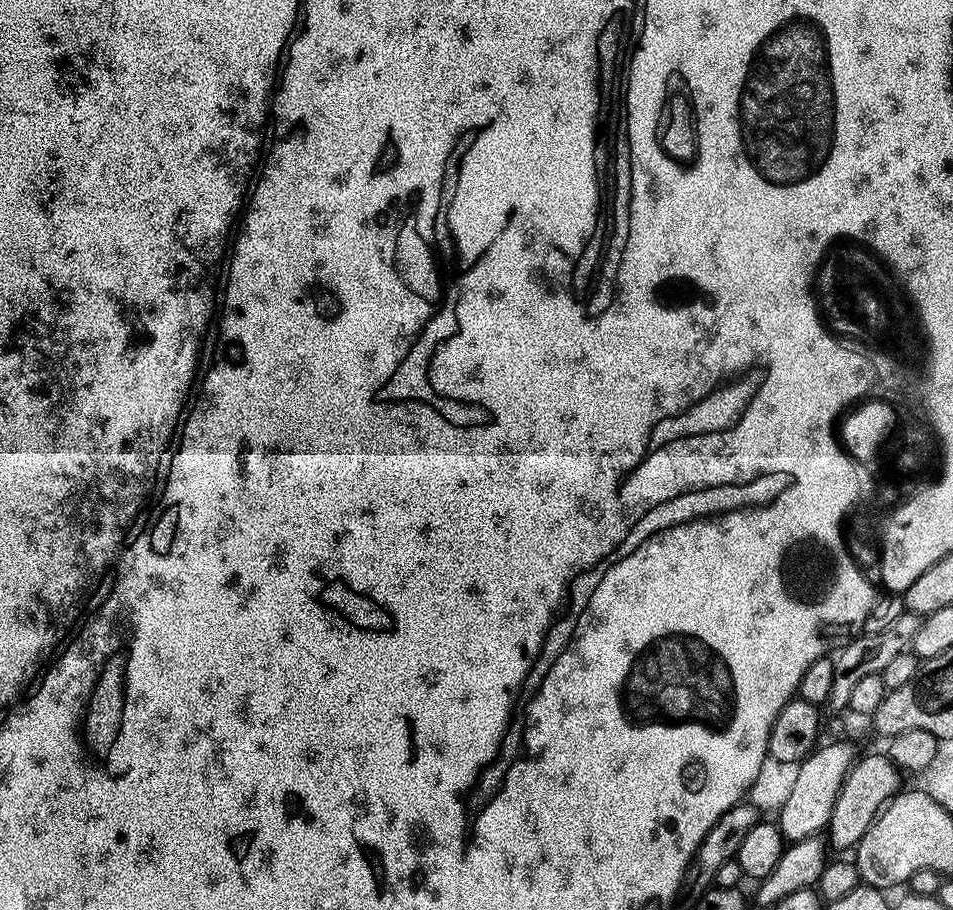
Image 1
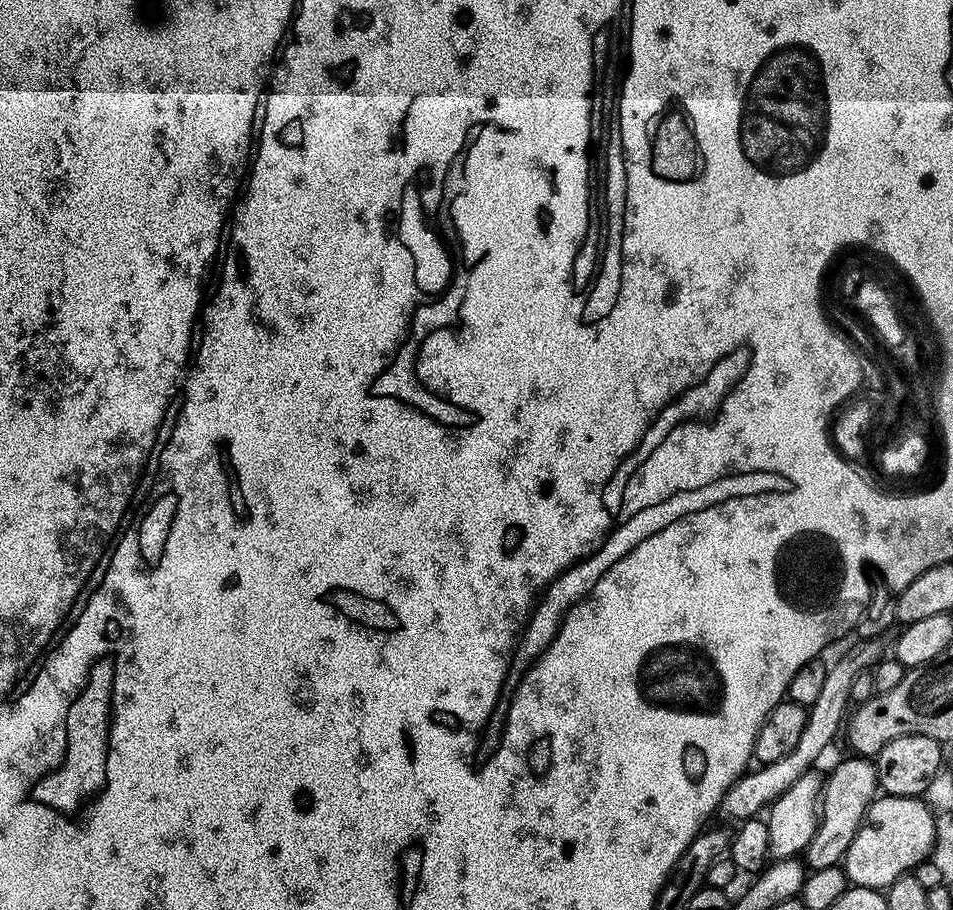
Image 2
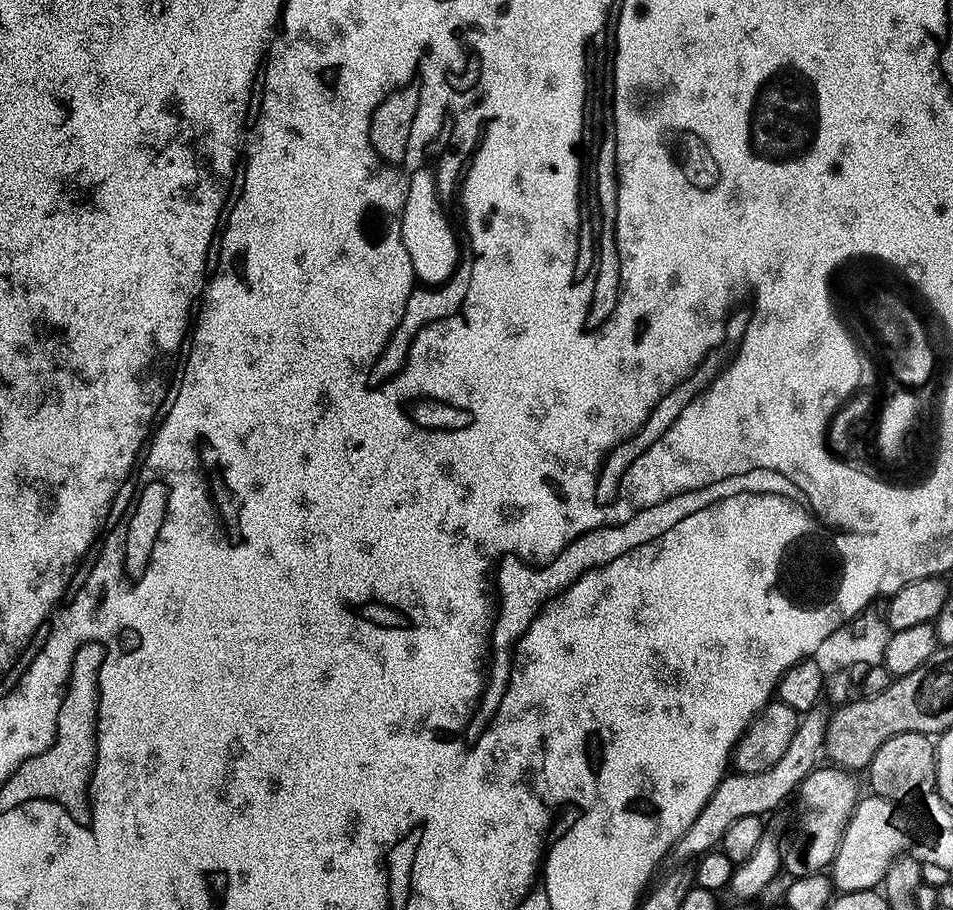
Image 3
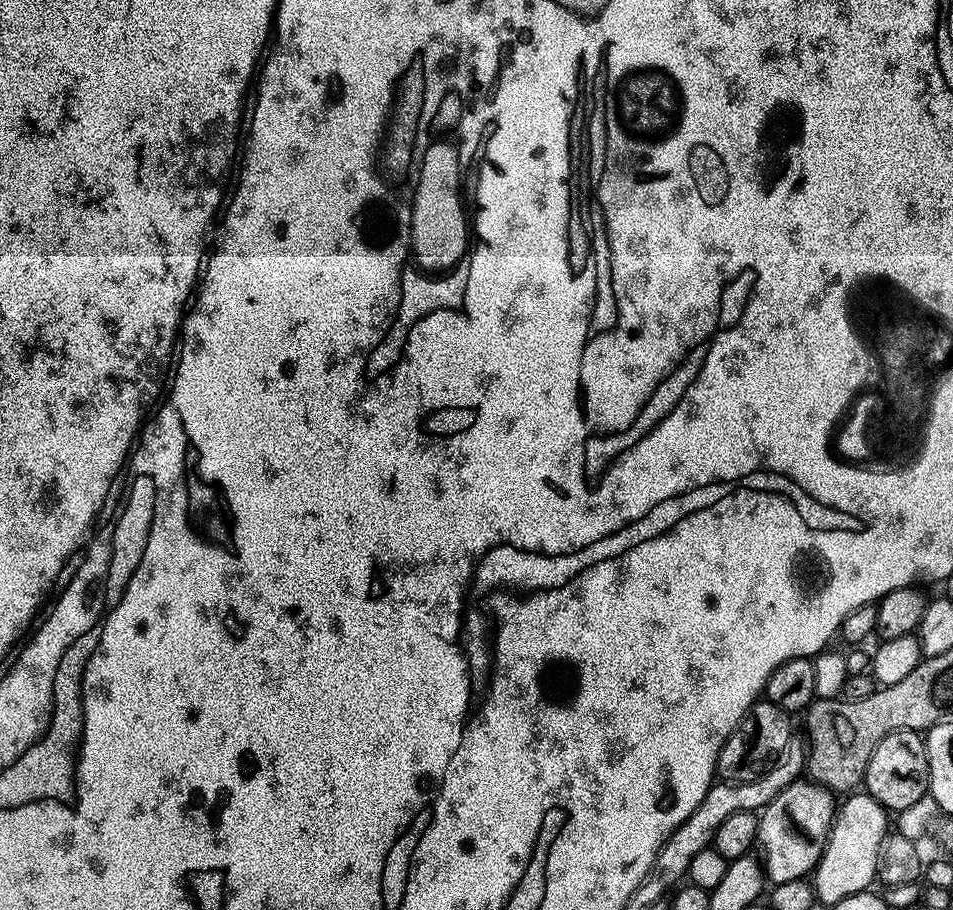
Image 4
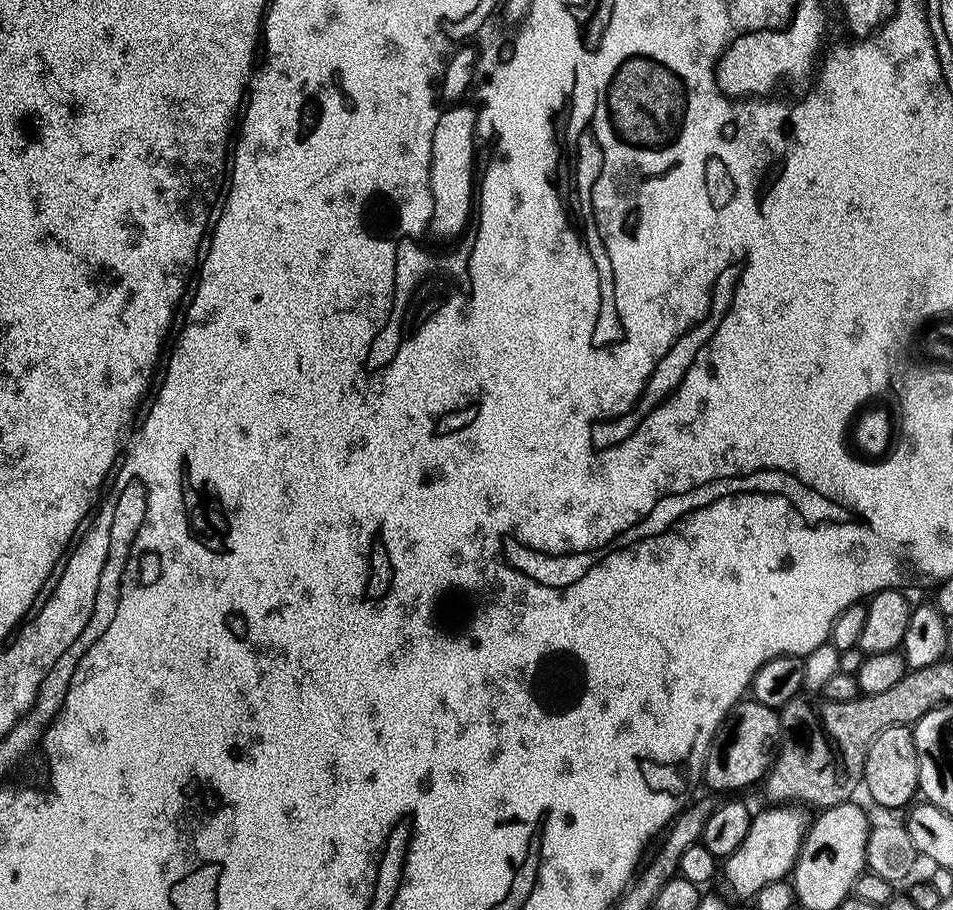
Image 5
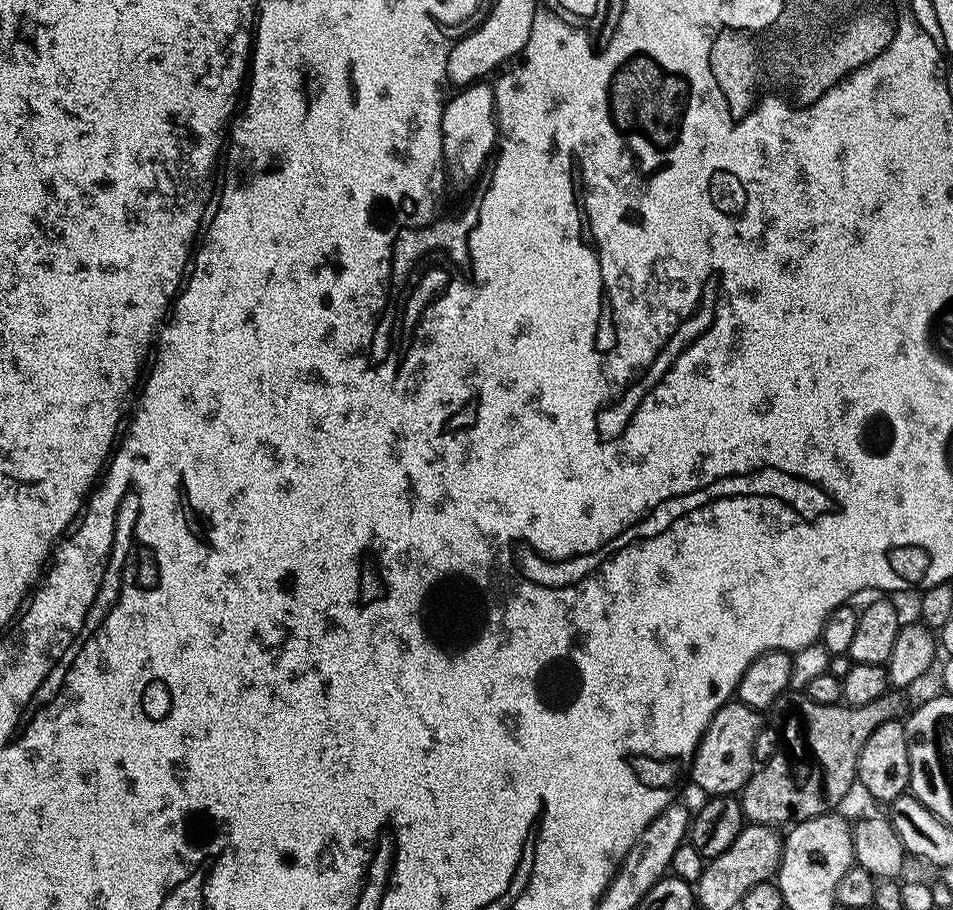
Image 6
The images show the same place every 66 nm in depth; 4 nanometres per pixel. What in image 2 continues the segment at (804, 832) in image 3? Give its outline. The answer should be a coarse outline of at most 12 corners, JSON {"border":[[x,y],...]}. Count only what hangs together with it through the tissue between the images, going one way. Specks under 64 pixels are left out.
{"border":[[853,755],[823,781],[809,869],[843,861],[878,795],[875,763]]}

